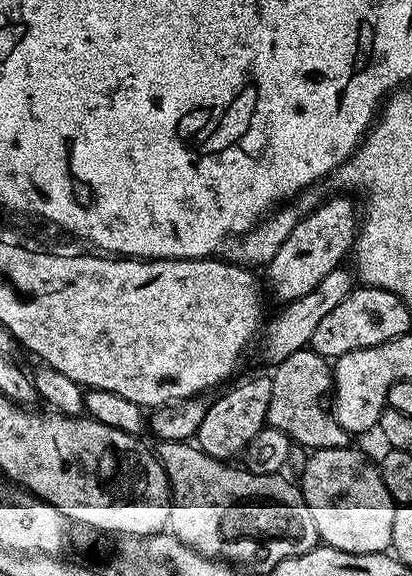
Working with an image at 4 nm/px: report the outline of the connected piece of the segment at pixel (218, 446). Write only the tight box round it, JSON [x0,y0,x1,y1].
[197,376,271,459]

